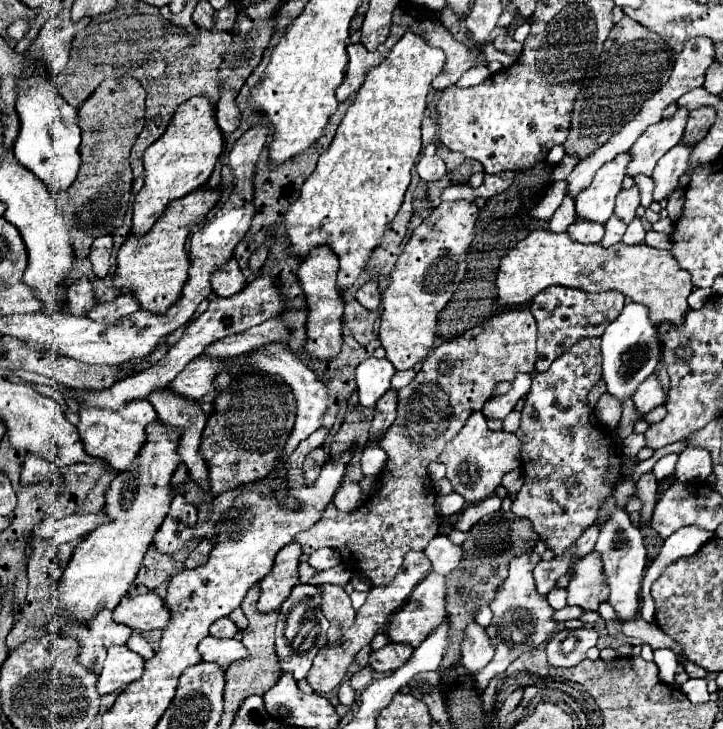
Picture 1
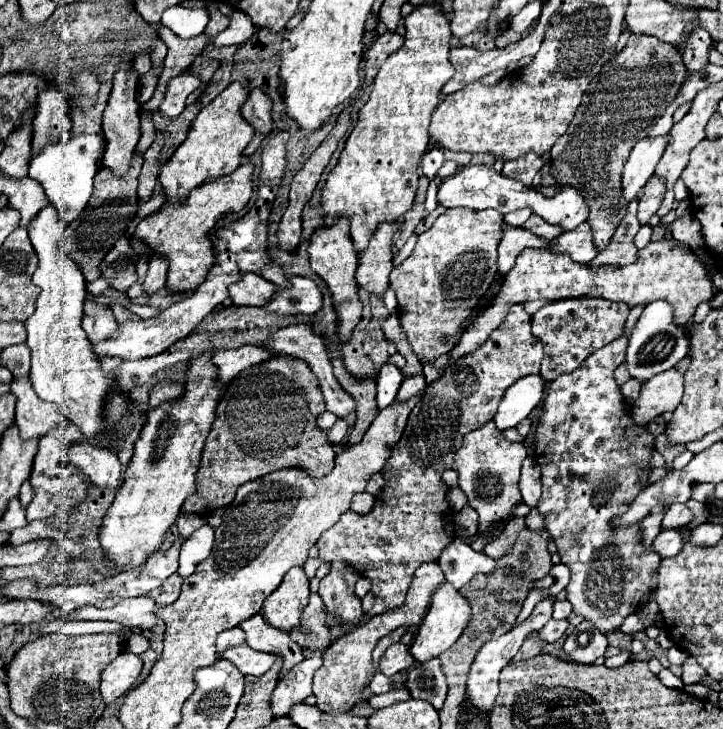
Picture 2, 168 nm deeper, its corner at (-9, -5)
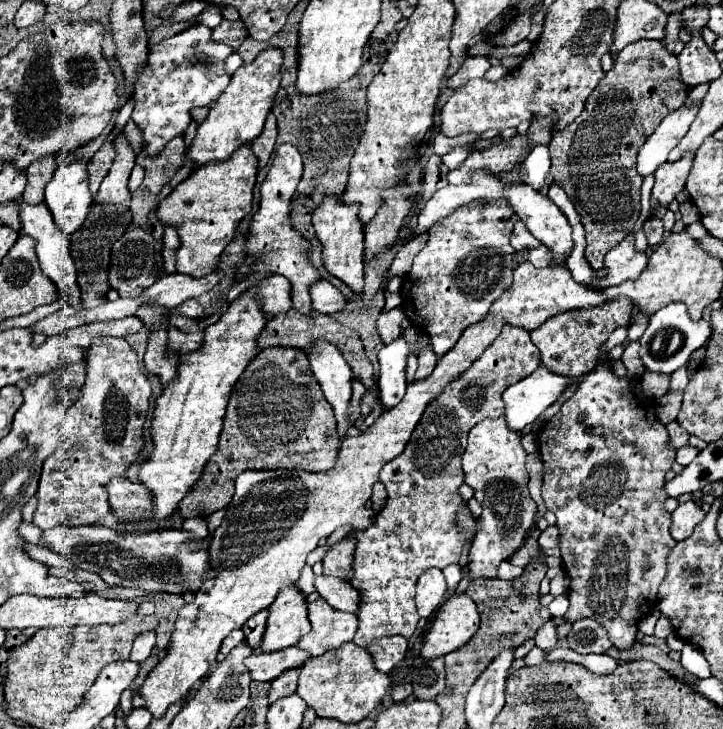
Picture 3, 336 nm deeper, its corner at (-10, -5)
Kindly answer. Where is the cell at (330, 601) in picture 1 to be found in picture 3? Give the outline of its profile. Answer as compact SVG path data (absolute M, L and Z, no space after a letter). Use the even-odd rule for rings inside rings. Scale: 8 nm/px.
M348 537L334 543L324 555L324 575L340 577L342 581L350 581L352 577L352 561L356 551L356 539Z

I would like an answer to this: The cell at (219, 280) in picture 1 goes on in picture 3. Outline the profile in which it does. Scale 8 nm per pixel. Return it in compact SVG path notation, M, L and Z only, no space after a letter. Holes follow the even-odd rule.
M282 275L266 277L258 285L254 285L254 289L258 291L256 299L262 303L264 313L278 315L278 313L286 313L292 309L292 293L290 293L292 287L286 277Z

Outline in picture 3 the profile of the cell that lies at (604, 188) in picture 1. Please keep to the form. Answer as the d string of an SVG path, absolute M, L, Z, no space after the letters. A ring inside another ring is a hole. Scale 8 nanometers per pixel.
M702 101L684 103L678 111L664 117L658 129L648 137L638 153L638 173L644 177L654 173L662 163L666 163L668 153L680 143L680 139L688 133L690 123L694 121Z

